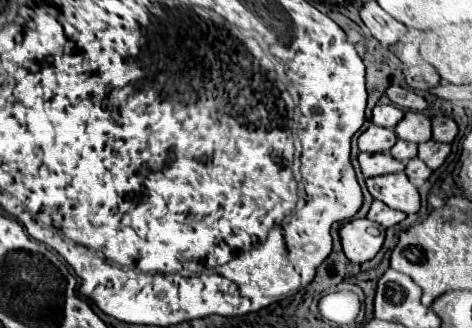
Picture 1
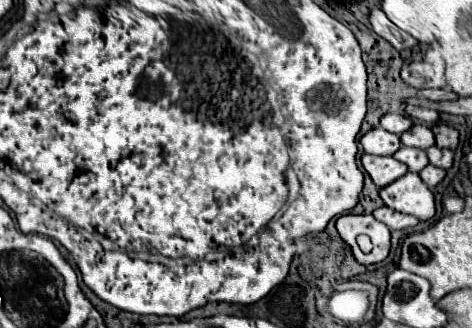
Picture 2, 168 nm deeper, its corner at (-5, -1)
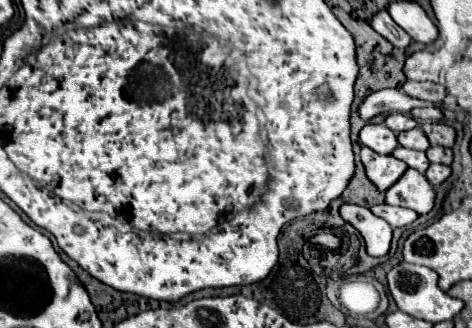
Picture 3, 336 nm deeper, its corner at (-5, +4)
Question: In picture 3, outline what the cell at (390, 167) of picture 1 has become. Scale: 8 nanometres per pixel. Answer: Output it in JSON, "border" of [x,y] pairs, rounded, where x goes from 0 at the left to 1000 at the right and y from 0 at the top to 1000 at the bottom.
{"border":[[[767,445],[763,482],[780,543],[797,561],[805,585],[818,585],[818,573],[826,573],[864,512],[860,494],[835,482],[831,470],[801,470],[775,445]]]}

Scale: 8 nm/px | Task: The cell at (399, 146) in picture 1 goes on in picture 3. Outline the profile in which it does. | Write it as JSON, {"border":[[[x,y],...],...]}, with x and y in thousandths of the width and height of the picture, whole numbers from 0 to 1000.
{"border":[[[843,445],[831,470],[843,476],[847,488],[856,488],[864,506],[873,506],[873,512],[886,518],[886,524],[903,524],[903,512],[907,512],[907,500],[911,500],[907,482],[903,482],[903,470],[898,470],[898,463],[886,463],[886,457],[864,457],[864,451]]]}

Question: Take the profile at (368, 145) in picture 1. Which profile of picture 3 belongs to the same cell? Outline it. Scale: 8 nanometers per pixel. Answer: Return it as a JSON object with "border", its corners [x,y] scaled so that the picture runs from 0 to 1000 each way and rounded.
{"border":[[[780,378],[763,396],[763,433],[805,470],[831,470],[843,445],[839,409],[814,378]]]}

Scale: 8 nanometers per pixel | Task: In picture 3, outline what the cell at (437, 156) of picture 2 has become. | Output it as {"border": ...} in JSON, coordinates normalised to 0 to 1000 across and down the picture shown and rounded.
{"border":[[[911,445],[903,457],[903,476],[911,494],[928,494],[928,500],[958,500],[958,457],[941,451],[941,445]]]}

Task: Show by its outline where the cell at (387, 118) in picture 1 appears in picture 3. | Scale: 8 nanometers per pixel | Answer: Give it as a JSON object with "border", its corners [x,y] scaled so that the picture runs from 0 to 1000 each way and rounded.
{"border":[[[826,348],[818,366],[814,366],[814,378],[831,396],[831,402],[852,402],[852,396],[869,396],[869,390],[877,390],[881,384],[881,366],[873,360],[873,354],[864,354],[864,348]]]}

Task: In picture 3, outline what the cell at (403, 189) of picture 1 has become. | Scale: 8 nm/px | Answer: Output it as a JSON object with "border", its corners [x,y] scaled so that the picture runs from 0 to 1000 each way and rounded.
{"border":[[[864,512],[852,543],[818,579],[818,622],[907,652],[919,628],[919,573],[907,561],[898,530]]]}

